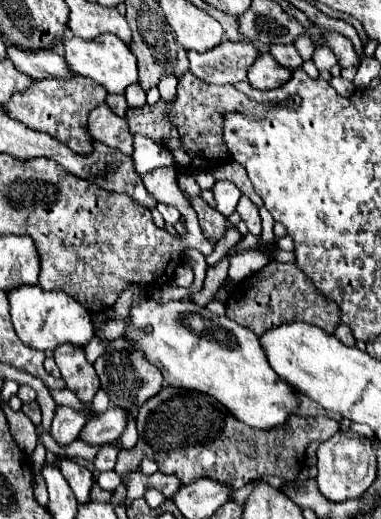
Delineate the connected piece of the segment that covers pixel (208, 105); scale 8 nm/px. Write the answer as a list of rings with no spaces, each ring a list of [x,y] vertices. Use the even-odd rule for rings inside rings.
[[[187,70],[183,76],[179,76],[177,96],[171,102],[159,100],[157,104],[147,104],[145,108],[128,108],[125,118],[133,136],[141,134],[151,138],[173,156],[179,174],[193,176],[201,170],[211,170],[231,160],[229,148],[221,132],[225,114],[243,112],[251,120],[259,120],[265,118],[267,110],[271,110],[271,102],[257,104],[239,90],[235,90],[235,86],[209,86],[197,82],[197,78],[193,78],[193,74]]]

